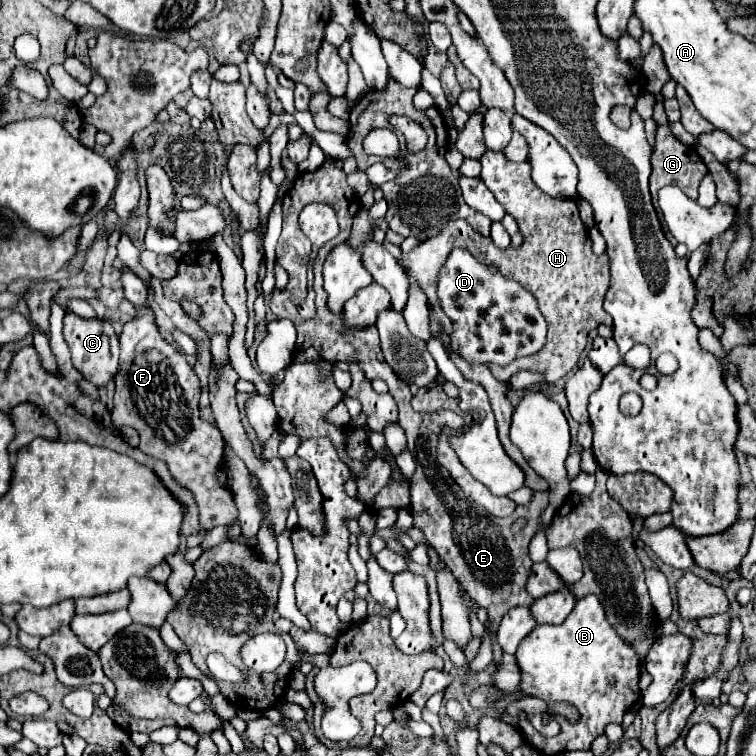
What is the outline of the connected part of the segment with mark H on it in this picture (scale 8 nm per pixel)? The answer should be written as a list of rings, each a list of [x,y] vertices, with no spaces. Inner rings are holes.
[[[486,151],[480,163],[482,163],[484,183],[488,183],[496,199],[502,201],[502,207],[506,209],[506,213],[516,219],[520,233],[524,237],[522,245],[520,247],[510,245],[506,249],[500,249],[490,239],[478,237],[478,233],[474,233],[468,223],[452,221],[436,237],[422,241],[408,255],[402,255],[400,263],[402,267],[408,265],[410,275],[418,279],[428,301],[432,301],[436,311],[434,313],[436,317],[432,317],[434,325],[440,321],[444,325],[442,329],[448,335],[452,333],[452,321],[440,307],[436,287],[438,287],[440,269],[444,267],[452,249],[462,247],[470,251],[476,259],[480,259],[480,263],[494,265],[504,277],[518,281],[532,295],[536,295],[538,309],[548,323],[546,345],[532,357],[516,359],[514,363],[504,367],[496,363],[486,363],[486,367],[492,371],[492,375],[498,381],[508,381],[512,373],[518,373],[522,369],[532,373],[542,373],[544,379],[550,383],[558,381],[578,365],[580,353],[584,351],[588,341],[588,331],[598,327],[600,323],[612,325],[612,317],[602,309],[604,295],[608,291],[608,277],[610,277],[608,255],[598,257],[592,253],[592,241],[588,237],[584,223],[580,221],[578,205],[570,203],[570,199],[550,197],[544,191],[540,191],[540,187],[536,187],[536,183],[530,177],[532,167],[528,161],[514,163],[504,153]]]

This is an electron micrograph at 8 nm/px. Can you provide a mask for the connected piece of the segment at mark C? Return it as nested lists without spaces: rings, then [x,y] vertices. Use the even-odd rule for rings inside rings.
[[[66,313],[64,317],[64,337],[72,353],[74,367],[94,383],[96,387],[104,387],[118,369],[118,337],[114,335],[114,329],[108,321],[86,321],[74,313]]]

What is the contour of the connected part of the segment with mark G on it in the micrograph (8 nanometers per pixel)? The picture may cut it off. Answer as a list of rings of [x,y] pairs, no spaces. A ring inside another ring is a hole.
[[[656,103],[654,107],[654,115],[652,119],[658,123],[658,133],[656,133],[656,145],[654,145],[654,151],[652,151],[652,175],[650,175],[650,193],[652,197],[656,199],[656,191],[664,185],[676,185],[680,187],[688,197],[692,199],[698,199],[698,185],[706,173],[706,165],[702,163],[702,159],[698,157],[696,149],[694,147],[688,147],[684,143],[680,143],[670,127],[668,127],[668,117],[664,113],[664,107],[662,103]]]

